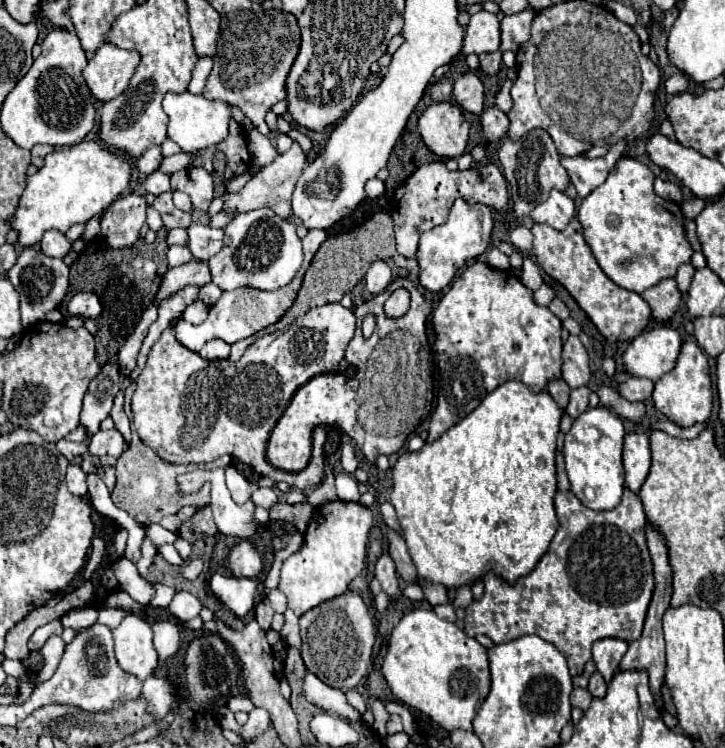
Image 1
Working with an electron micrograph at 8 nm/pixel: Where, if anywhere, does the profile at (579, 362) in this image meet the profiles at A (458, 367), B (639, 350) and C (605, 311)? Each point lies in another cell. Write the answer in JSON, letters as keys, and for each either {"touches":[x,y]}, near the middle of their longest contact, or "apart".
{"A":{"touches":[561,360]},"B":"apart","C":"apart"}

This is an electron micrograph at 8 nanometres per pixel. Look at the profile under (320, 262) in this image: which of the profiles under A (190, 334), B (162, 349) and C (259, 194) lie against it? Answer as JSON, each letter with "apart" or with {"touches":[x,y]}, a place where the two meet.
{"A":{"touches":[300,286]},"B":{"touches":[306,312]},"C":"apart"}

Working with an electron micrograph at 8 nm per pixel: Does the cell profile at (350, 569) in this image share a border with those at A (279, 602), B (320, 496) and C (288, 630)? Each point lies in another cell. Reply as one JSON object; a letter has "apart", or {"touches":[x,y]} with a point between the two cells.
{"A":{"touches":[285,596]},"B":{"touches":[326,502]},"C":{"touches":[293,612]}}

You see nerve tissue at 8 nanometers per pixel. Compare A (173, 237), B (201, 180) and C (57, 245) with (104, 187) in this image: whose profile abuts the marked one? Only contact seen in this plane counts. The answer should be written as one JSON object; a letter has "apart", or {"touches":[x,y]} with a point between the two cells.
{"A":"apart","B":"apart","C":{"touches":[47,231]}}

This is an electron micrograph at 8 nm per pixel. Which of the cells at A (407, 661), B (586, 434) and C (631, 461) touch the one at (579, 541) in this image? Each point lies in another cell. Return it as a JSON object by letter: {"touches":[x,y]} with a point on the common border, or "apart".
{"A":{"touches":[468,634]},"B":{"touches":[595,509]},"C":{"touches":[630,490]}}

